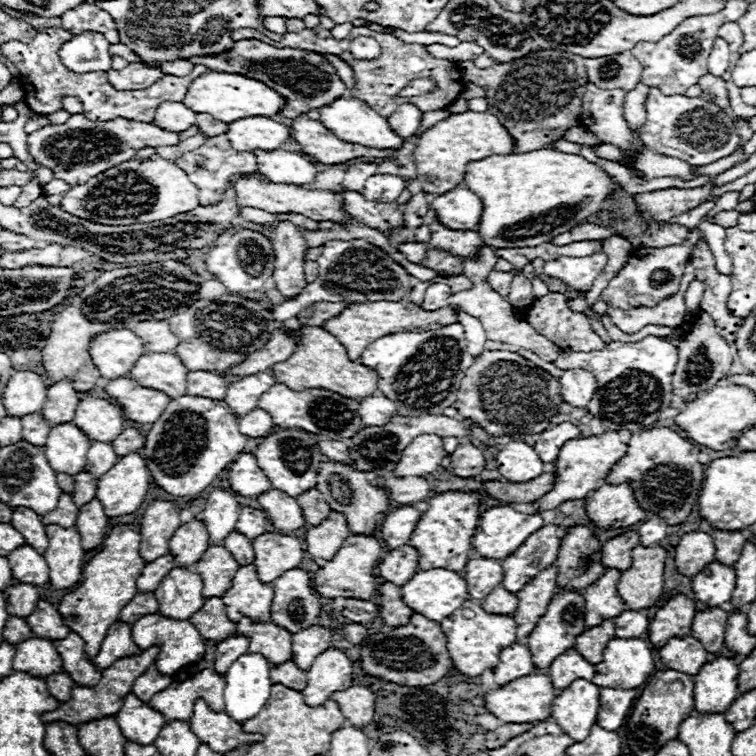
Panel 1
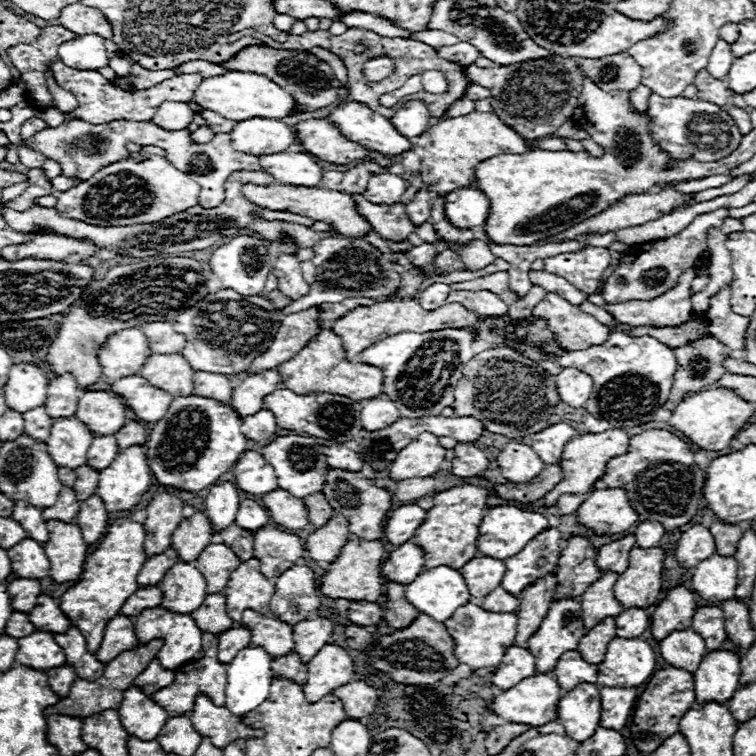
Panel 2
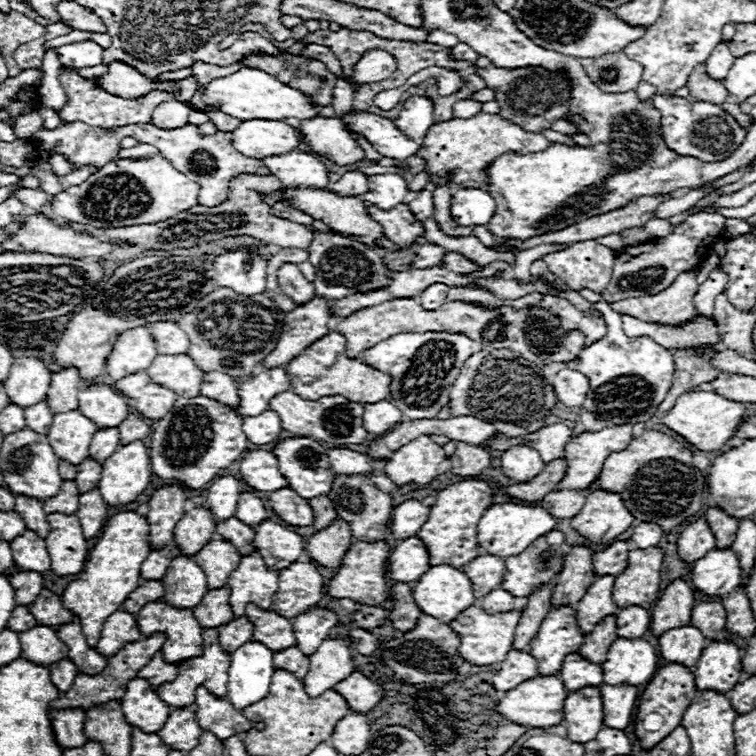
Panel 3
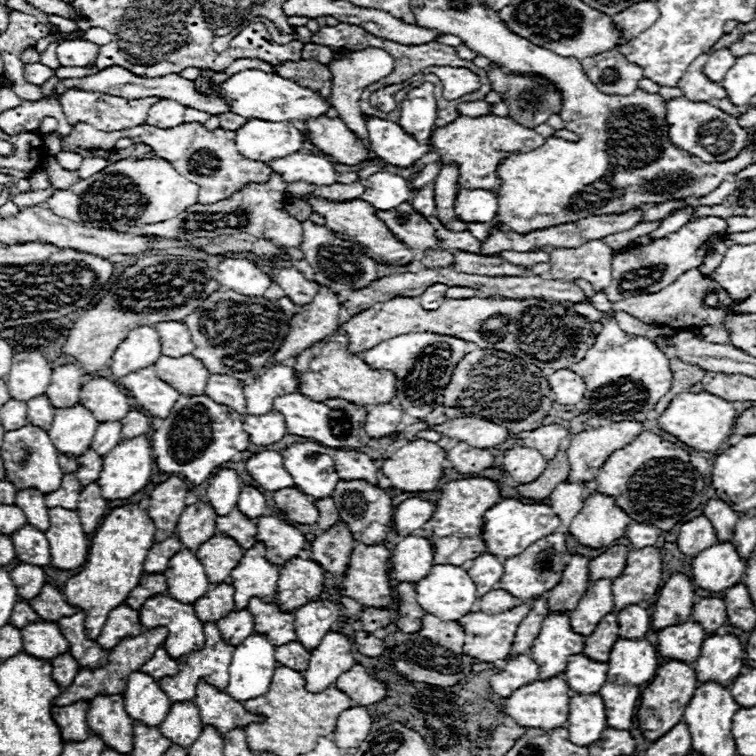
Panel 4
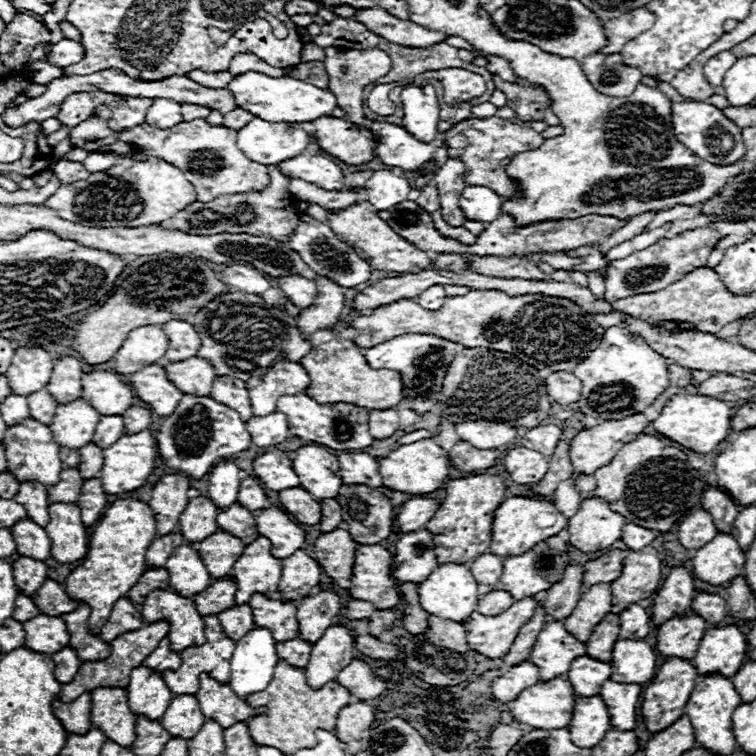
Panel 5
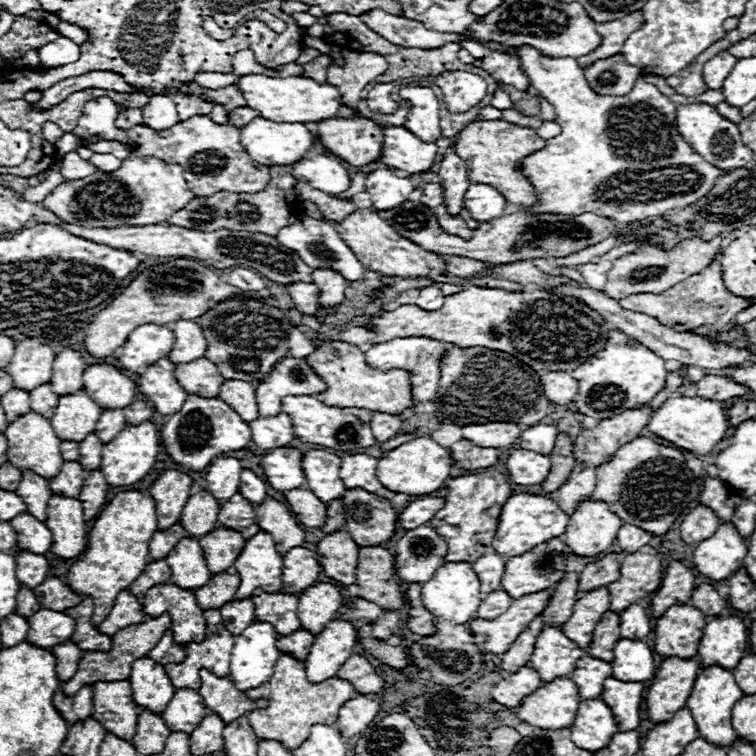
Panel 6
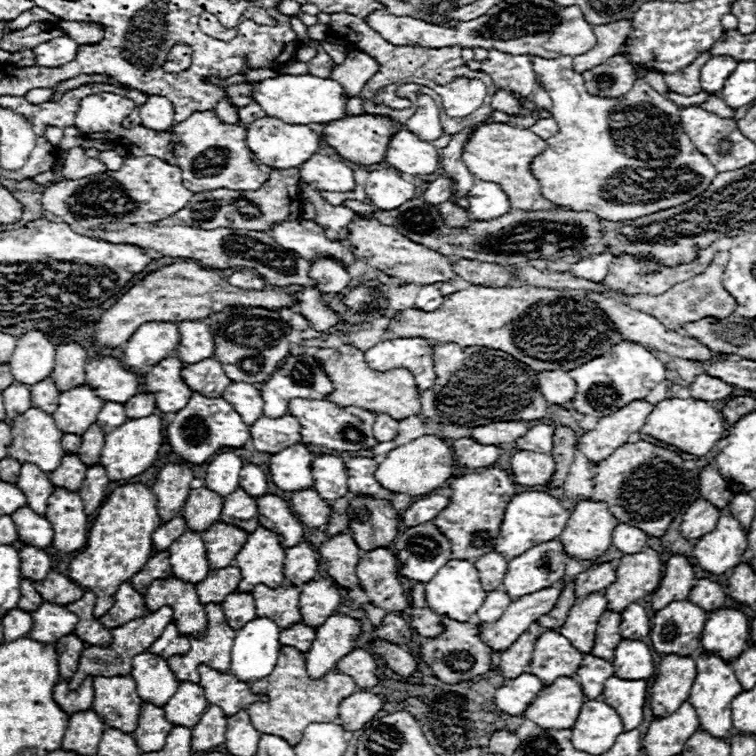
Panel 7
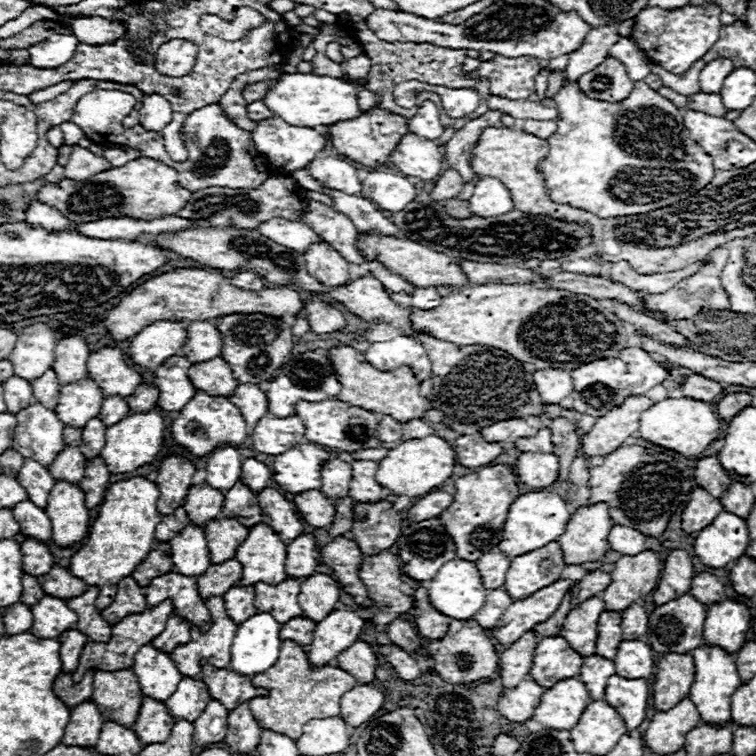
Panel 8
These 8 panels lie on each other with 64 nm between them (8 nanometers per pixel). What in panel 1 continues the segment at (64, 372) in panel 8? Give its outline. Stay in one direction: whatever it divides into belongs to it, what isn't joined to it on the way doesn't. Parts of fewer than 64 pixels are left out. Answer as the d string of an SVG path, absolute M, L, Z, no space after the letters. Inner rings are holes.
M60 380L48 386L48 400L42 408L48 424L62 424L66 420L72 422L76 406L80 402L80 394L74 390L70 380Z

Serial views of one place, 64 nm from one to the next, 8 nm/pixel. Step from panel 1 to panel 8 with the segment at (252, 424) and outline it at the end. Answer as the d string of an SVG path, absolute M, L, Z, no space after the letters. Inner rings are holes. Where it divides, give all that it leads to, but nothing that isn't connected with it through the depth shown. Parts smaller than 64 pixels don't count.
M264 416L258 422L258 428L254 428L252 440L258 452L278 456L294 448L296 444L308 442L304 432L306 432L306 426L298 416L288 416L288 418Z

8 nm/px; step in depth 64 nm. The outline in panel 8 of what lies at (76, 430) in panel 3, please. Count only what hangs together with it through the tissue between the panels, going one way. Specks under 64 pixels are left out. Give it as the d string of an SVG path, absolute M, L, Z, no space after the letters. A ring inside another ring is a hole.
M86 374L86 378L60 388L60 400L56 406L58 418L74 428L84 428L92 416L98 416L102 398L104 394L100 386Z

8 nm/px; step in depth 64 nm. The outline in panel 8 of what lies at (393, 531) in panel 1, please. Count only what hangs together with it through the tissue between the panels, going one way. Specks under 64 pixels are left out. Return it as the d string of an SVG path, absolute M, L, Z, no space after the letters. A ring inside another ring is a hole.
M434 490L426 496L422 496L410 510L408 510L408 520L410 522L420 522L420 520L428 520L434 516L440 516L450 504L454 502L454 496L444 492L444 490Z

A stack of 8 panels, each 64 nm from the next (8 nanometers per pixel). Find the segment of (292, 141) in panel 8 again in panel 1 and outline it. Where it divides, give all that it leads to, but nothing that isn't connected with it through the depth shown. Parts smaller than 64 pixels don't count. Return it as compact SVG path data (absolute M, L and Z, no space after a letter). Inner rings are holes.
M250 116L232 122L230 132L226 136L232 148L238 148L242 152L280 150L292 138L288 126L274 122L272 118L266 116Z

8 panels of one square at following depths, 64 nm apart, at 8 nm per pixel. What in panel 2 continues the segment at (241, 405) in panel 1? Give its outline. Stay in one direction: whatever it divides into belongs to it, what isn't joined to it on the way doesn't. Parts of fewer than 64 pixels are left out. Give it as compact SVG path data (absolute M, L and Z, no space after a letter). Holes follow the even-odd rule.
M276 368L274 370L262 370L258 374L250 374L246 380L242 380L234 388L234 396L232 396L230 406L242 418L252 416L254 412L262 410L262 400L278 388L284 388L284 380Z

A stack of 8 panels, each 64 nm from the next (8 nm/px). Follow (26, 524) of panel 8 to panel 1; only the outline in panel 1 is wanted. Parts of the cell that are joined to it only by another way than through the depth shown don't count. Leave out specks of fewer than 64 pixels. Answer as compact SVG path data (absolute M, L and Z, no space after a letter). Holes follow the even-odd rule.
M24 544L8 554L12 576L18 582L44 584L48 582L48 564L42 554L38 554L30 544Z

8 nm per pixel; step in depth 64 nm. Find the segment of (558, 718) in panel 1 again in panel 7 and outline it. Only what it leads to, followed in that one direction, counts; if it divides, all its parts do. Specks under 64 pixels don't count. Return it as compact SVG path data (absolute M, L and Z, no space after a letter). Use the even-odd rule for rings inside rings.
M586 700L586 704L582 706L582 712L572 728L572 744L574 748L578 748L580 752L588 752L588 754L602 754L606 750L610 750L614 746L614 740L624 732L624 724L620 720L620 716L616 714L616 710L612 706L608 706L602 700Z

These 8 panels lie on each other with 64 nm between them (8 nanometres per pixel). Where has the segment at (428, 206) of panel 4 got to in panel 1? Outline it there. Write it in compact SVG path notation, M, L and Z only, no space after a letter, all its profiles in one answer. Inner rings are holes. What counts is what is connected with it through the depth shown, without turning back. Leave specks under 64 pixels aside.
M418 192L414 194L404 206L402 206L402 214L404 214L404 224L406 228L418 228L426 222L428 216L428 202L426 202L426 192Z

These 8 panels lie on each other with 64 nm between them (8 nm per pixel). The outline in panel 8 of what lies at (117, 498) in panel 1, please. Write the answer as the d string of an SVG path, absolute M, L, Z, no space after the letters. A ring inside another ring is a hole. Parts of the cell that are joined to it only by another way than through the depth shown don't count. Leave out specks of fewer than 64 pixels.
M156 410L148 412L128 412L120 422L108 426L106 430L106 444L100 456L106 460L110 474L124 474L132 472L148 462L152 462L162 446L164 440L164 418Z

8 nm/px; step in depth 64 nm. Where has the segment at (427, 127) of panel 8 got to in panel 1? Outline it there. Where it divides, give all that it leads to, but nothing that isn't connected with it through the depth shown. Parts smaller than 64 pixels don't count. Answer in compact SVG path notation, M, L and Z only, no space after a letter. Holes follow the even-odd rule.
M402 104L390 118L388 118L388 124L390 128L394 128L394 132L398 132L398 136L402 138L408 138L412 136L418 128L420 128L420 122L422 122L422 110L414 104Z

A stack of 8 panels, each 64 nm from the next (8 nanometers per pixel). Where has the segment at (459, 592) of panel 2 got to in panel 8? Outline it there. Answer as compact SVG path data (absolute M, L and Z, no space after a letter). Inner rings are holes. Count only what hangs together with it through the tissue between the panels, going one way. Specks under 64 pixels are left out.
M450 560L450 564L444 564L438 570L438 576L434 576L434 580L428 584L428 596L432 606L454 620L470 620L474 612L482 608L486 600L486 592L488 590L482 584L482 576L476 564L468 560Z

